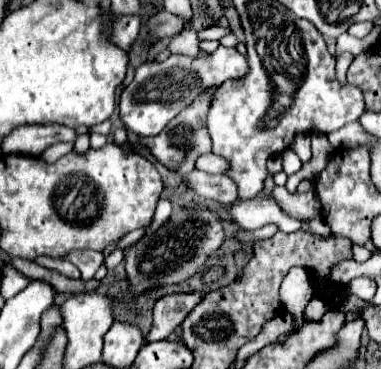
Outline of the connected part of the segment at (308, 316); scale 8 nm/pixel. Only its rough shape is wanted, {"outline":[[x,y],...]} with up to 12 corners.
{"outline":[[313,296],[305,306],[305,320],[319,320],[331,308]]}

